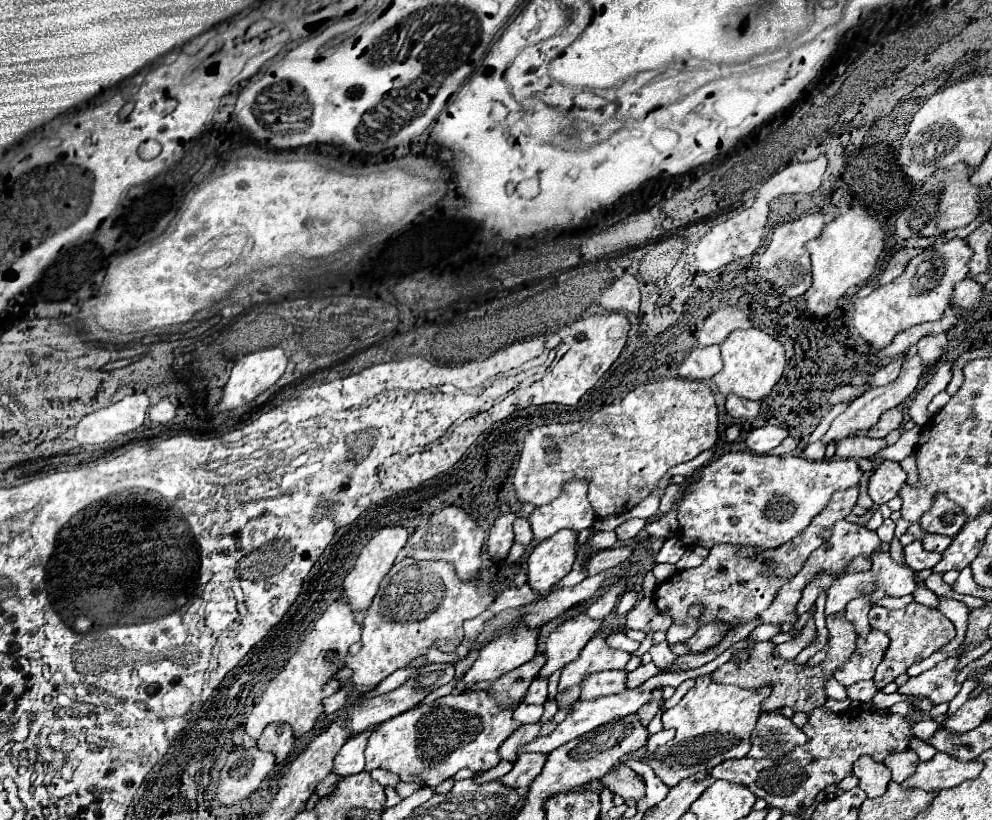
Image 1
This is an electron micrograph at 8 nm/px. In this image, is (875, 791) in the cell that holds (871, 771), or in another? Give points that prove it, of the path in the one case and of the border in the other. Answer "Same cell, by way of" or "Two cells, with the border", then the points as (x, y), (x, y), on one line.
Same cell, by way of (872, 781)

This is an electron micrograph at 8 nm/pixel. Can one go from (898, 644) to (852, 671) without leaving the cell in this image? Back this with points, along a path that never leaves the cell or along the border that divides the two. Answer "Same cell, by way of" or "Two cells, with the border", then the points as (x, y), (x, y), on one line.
Two cells, with the border (872, 629), (884, 632), (889, 637), (889, 645), (885, 650), (883, 661), (879, 664), (879, 666), (877, 666), (873, 679)

